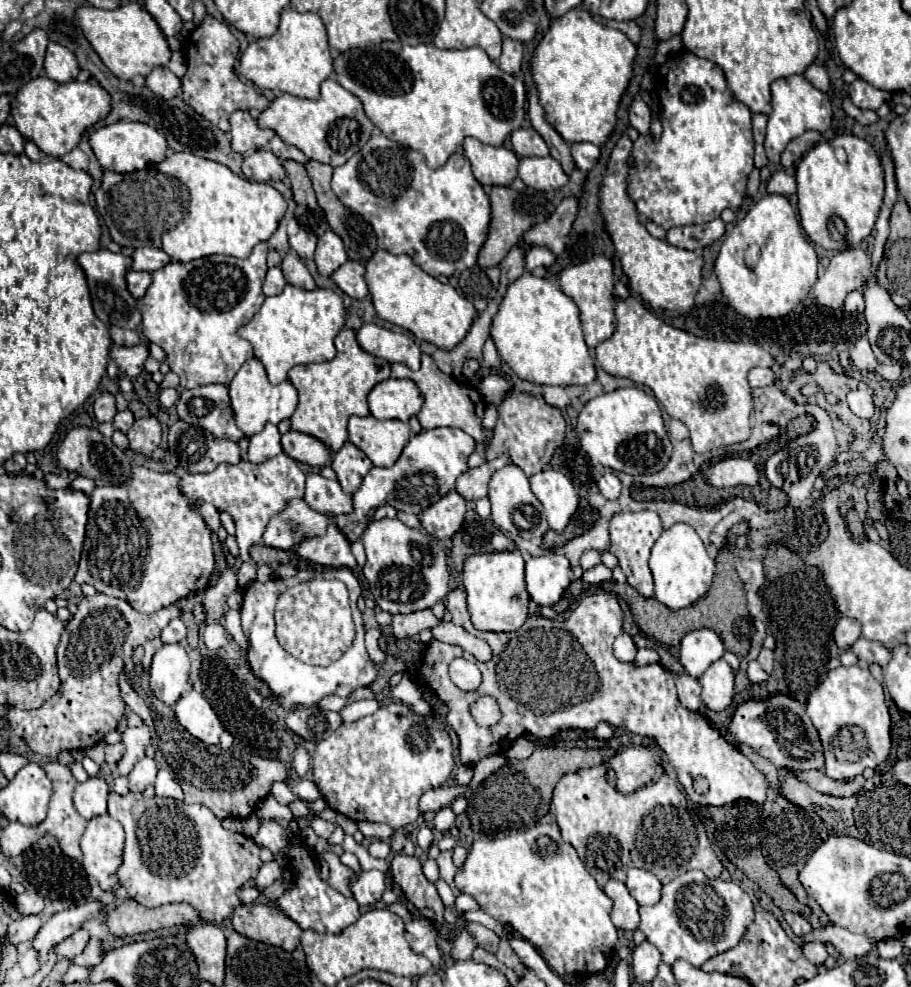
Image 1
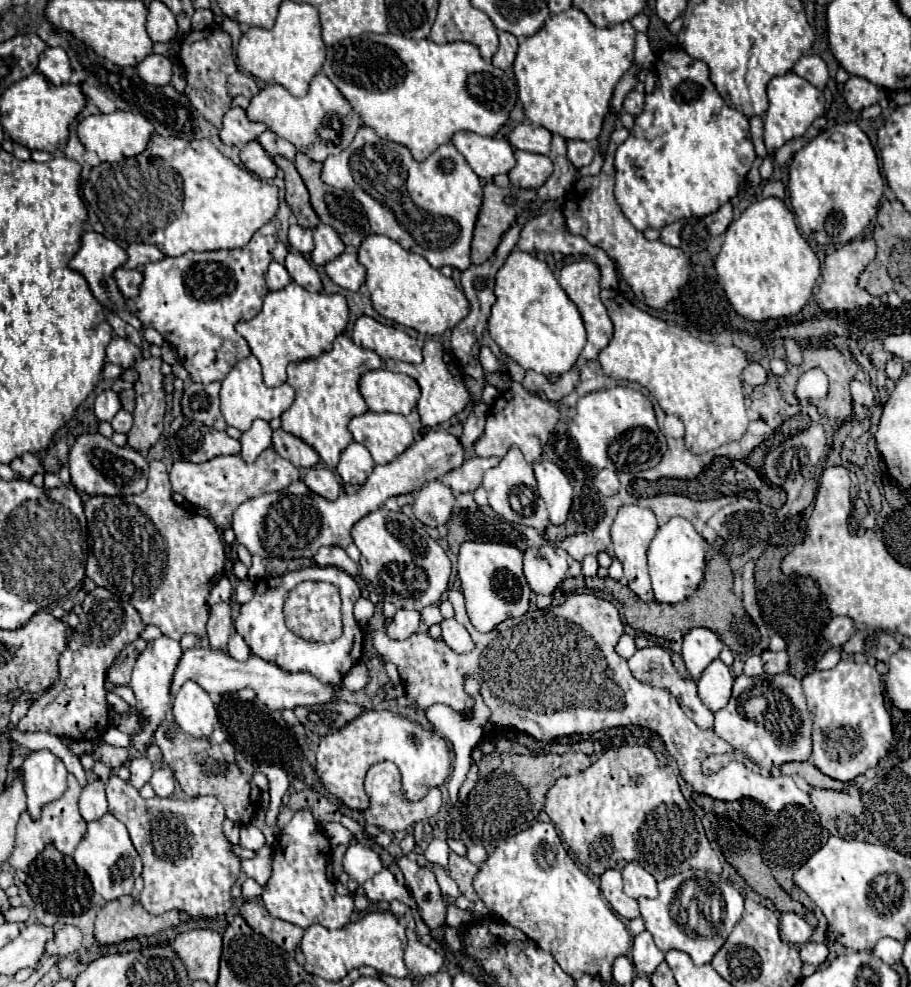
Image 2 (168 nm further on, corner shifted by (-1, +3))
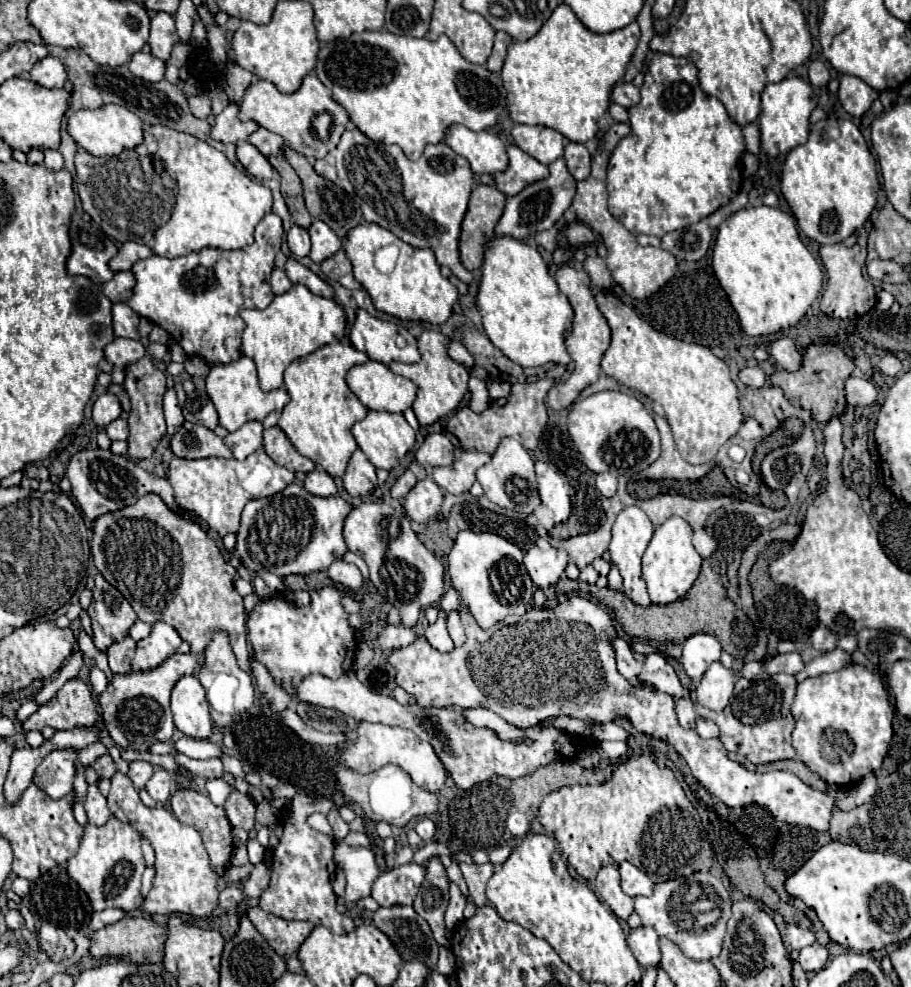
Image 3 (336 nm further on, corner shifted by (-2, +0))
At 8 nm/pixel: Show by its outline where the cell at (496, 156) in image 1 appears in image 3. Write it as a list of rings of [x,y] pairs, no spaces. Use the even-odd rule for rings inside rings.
[[[450,125],[444,141],[452,151],[468,159],[476,175],[498,173],[508,167],[508,155],[504,143],[488,131],[476,133],[464,125]]]

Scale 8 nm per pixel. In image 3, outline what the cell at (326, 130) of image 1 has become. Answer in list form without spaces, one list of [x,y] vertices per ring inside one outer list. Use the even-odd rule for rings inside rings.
[[[306,75],[302,79],[302,85],[296,93],[284,95],[280,93],[270,81],[260,79],[258,83],[252,83],[240,101],[238,117],[242,121],[256,121],[258,125],[266,127],[272,133],[278,133],[294,151],[302,153],[310,159],[322,159],[326,157],[340,141],[340,135],[344,133],[348,125],[348,115],[342,105],[338,105],[330,91],[320,83],[316,75]]]

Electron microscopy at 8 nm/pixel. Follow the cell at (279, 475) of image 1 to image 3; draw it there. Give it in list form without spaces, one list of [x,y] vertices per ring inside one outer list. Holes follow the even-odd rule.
[[[264,449],[254,451],[244,461],[238,461],[234,457],[220,459],[220,457],[206,457],[206,459],[180,459],[174,457],[168,465],[168,475],[174,489],[176,503],[196,515],[200,521],[204,521],[212,531],[218,535],[226,533],[238,533],[238,521],[244,505],[250,499],[270,497],[280,493],[286,485],[294,481],[294,473],[276,465]]]

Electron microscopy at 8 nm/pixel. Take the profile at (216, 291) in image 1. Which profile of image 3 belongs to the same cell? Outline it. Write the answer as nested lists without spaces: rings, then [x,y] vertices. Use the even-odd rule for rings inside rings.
[[[266,213],[262,221],[256,225],[254,243],[238,251],[222,251],[222,249],[206,247],[202,251],[188,253],[188,255],[174,257],[174,259],[160,257],[160,255],[142,259],[134,263],[134,267],[130,269],[136,277],[136,287],[134,287],[134,295],[128,301],[128,305],[138,315],[150,319],[152,323],[168,331],[174,337],[174,341],[178,341],[184,347],[186,355],[198,355],[210,367],[232,363],[242,355],[240,341],[242,341],[244,321],[240,317],[240,311],[242,309],[264,309],[274,299],[274,293],[270,289],[270,273],[274,269],[274,257],[282,245],[282,235],[284,231],[282,231],[280,217],[274,213]]]

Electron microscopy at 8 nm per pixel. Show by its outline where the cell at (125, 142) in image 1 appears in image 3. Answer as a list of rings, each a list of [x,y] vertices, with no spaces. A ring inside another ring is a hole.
[[[106,103],[98,109],[80,109],[68,117],[68,133],[78,143],[78,147],[86,149],[90,155],[106,157],[118,155],[124,149],[134,149],[142,143],[142,121],[128,111],[126,107],[118,107],[114,103]]]

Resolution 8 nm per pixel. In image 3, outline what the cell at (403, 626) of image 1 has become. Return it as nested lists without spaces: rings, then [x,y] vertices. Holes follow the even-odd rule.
[[[386,625],[382,629],[382,633],[378,635],[376,643],[384,651],[394,651],[394,649],[400,649],[400,647],[406,647],[406,645],[414,643],[416,637],[418,635],[416,635],[414,629],[406,629],[402,625]]]

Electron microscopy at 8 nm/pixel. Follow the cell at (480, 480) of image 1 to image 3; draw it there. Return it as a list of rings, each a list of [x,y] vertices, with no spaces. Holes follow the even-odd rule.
[[[462,451],[462,455],[448,467],[434,467],[432,479],[446,493],[460,495],[466,493],[476,481],[476,469],[490,461],[488,453],[480,451]]]

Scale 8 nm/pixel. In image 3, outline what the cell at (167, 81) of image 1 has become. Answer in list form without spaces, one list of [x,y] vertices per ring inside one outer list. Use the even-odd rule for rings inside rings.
[[[138,51],[132,55],[130,59],[130,71],[134,75],[138,75],[140,79],[144,81],[150,81],[150,83],[156,83],[160,79],[164,79],[164,69],[166,69],[166,63],[156,59],[154,55],[150,53],[144,53],[144,51]]]

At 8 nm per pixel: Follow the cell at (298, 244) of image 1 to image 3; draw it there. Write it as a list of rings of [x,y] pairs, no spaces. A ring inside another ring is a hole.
[[[292,227],[286,235],[286,241],[288,241],[288,247],[292,251],[294,257],[304,257],[310,253],[310,237],[308,237],[308,231],[302,229],[302,227]]]

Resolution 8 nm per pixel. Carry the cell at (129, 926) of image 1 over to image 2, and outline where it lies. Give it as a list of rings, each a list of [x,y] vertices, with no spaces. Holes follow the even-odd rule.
[[[121,896],[107,902],[95,920],[95,938],[99,944],[117,944],[129,938],[151,936],[165,928],[179,926],[179,910],[169,910],[165,914],[151,914],[133,896]]]

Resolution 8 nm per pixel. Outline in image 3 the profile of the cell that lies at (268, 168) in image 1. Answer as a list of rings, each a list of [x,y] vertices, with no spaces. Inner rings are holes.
[[[242,141],[238,143],[236,147],[236,157],[238,161],[244,165],[244,169],[254,175],[258,181],[266,181],[266,179],[272,179],[276,175],[274,167],[270,167],[268,159],[254,147],[250,145],[248,141]]]

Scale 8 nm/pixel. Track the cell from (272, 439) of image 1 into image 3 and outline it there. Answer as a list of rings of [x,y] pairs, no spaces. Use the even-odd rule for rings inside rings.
[[[248,421],[238,431],[228,433],[224,437],[224,443],[230,447],[232,457],[242,461],[262,447],[262,431],[264,427],[260,421]]]

